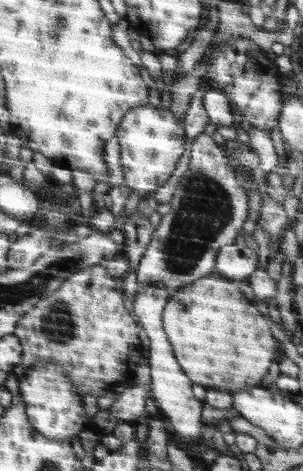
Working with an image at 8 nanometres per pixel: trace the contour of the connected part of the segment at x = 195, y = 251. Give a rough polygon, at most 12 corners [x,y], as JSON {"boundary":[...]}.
{"boundary":[[194,139],[188,170],[137,267],[138,289],[214,273],[250,221],[224,145]]}

